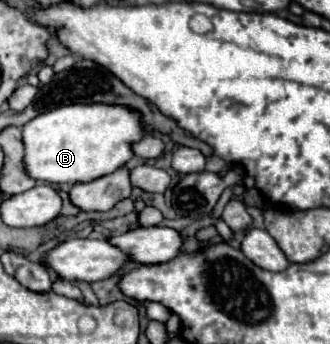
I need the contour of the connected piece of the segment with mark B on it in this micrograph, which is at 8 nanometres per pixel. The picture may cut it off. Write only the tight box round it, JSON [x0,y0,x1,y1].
[22,103,146,185]

